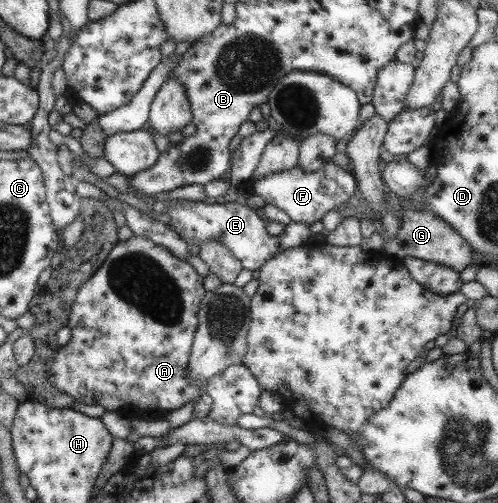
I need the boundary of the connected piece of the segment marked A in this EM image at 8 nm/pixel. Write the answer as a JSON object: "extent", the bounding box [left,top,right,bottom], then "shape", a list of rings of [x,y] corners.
{"extent":[50,236,206,418],"shape":[[[131,236],[125,241],[118,241],[104,258],[103,264],[78,288],[75,301],[71,306],[66,326],[70,330],[70,339],[65,345],[61,345],[52,356],[50,364],[50,383],[53,390],[68,394],[79,404],[94,404],[103,406],[107,410],[115,411],[125,418],[149,418],[151,414],[159,411],[171,412],[183,406],[189,400],[198,400],[201,394],[203,382],[192,380],[188,377],[188,354],[191,348],[192,338],[197,326],[196,317],[202,296],[206,293],[202,278],[195,269],[187,262],[171,255],[167,249],[157,245],[144,236]]]}

